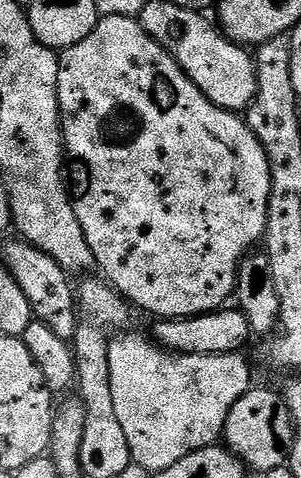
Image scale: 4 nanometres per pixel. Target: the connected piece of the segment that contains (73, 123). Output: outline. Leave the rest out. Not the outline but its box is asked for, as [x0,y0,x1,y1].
[59,16,270,320]

